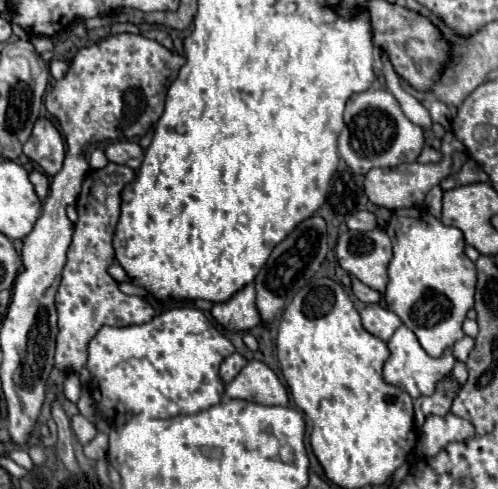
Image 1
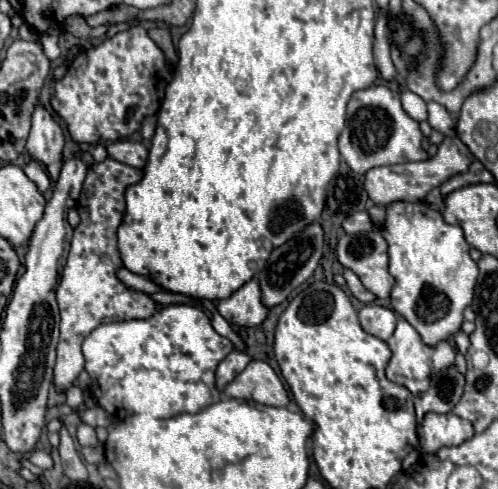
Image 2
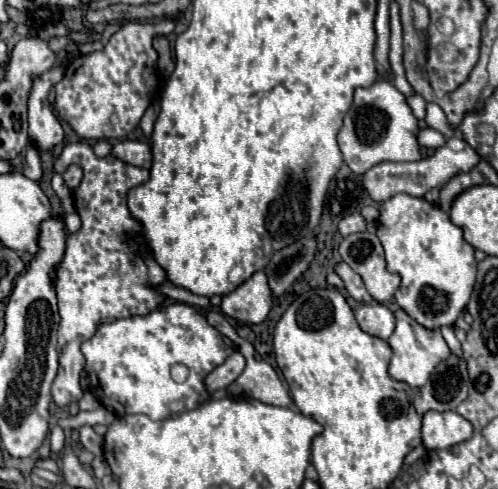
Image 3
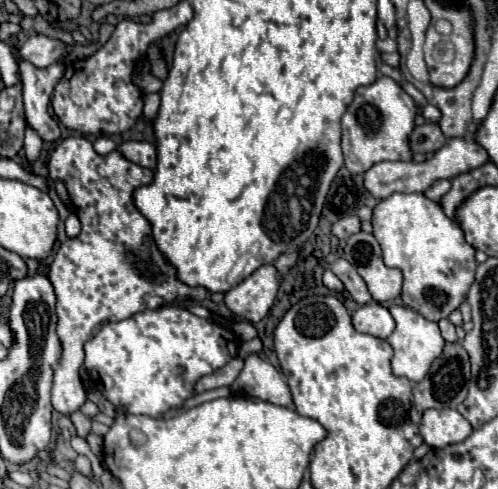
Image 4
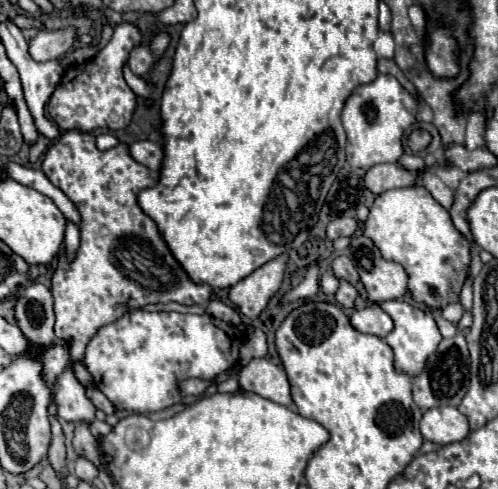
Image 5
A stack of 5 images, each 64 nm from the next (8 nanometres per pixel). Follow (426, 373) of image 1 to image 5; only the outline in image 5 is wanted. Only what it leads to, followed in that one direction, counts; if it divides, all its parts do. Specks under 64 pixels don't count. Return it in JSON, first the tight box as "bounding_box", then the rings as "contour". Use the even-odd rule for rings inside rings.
{"bounding_box":[378,300,442,376],"contour":[[[388,300],[388,302],[380,302],[378,306],[386,314],[390,314],[390,318],[394,320],[394,330],[386,336],[386,342],[394,352],[396,370],[402,370],[410,376],[416,376],[416,372],[420,372],[420,368],[424,368],[428,356],[432,352],[436,352],[436,344],[440,344],[440,340],[442,340],[432,314],[428,310],[424,312],[422,308],[408,304],[408,302],[402,302],[402,300]]]}

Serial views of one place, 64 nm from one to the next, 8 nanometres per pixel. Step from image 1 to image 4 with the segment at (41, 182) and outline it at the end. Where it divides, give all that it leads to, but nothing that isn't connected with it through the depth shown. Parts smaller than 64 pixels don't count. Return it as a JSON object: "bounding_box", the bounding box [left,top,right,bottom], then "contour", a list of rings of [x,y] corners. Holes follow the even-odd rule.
{"bounding_box":[24,124,42,164],"contour":[[[26,124],[26,138],[24,138],[24,150],[26,150],[26,156],[28,156],[28,162],[32,164],[38,154],[40,154],[40,148],[42,148],[42,138],[38,136],[36,130],[32,130],[28,124]]]}

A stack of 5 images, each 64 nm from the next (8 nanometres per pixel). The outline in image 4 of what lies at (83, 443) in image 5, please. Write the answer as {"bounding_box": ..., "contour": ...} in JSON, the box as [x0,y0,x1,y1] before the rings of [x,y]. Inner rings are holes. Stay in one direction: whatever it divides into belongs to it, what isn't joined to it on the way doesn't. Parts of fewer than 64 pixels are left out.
{"bounding_box":[70,412,90,438],"contour":[[[74,412],[74,414],[70,416],[70,420],[72,420],[72,424],[74,424],[74,428],[76,428],[76,434],[78,434],[80,438],[86,438],[86,436],[90,434],[90,418],[88,418],[86,414]]]}

